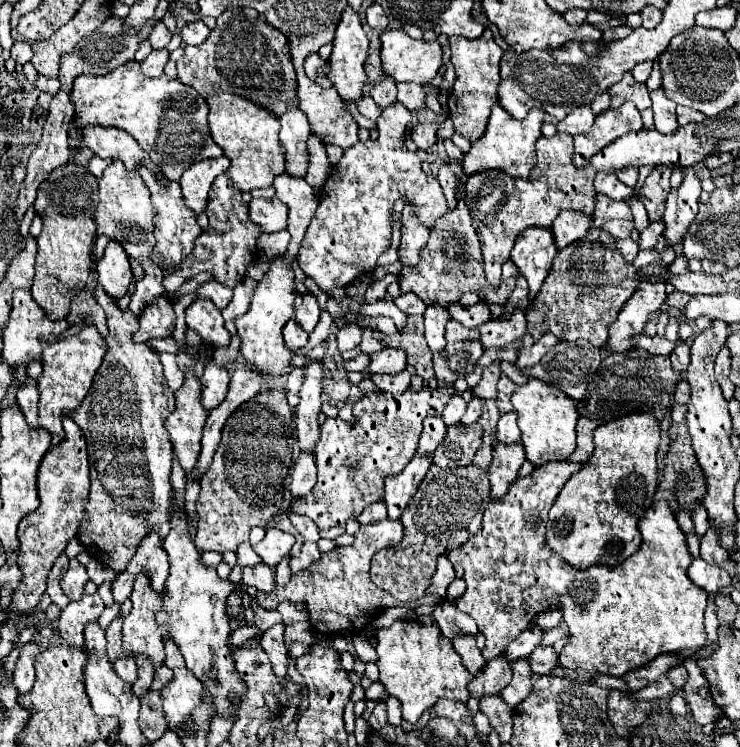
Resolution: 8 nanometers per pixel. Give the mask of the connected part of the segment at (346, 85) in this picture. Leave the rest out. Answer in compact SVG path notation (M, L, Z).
M348 4L342 12L342 20L336 28L336 36L334 36L334 50L330 56L330 72L328 78L334 82L334 88L338 90L338 94L344 100L352 100L356 102L362 96L362 86L366 82L366 72L364 72L364 62L368 56L368 38L362 30L362 22L356 10L352 10L352 6Z

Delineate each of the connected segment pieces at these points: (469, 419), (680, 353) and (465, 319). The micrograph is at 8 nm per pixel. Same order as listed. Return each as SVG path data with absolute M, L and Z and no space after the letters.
M472 396L472 400L468 402L468 410L466 414L462 416L462 422L464 424L474 424L482 414L482 400L478 396Z
M678 342L674 352L670 354L670 362L672 362L672 368L682 374L690 364L690 348L684 342Z
M456 302L456 304L448 306L448 312L450 312L452 320L464 324L466 328L478 328L488 318L492 318L492 314L490 314L490 310L484 302L478 302L474 306L462 306L462 304Z

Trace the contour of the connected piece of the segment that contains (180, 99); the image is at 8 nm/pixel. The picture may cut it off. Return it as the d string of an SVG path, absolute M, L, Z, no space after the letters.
M136 62L118 66L114 72L104 76L82 74L74 80L72 88L76 112L68 130L68 146L74 152L80 148L82 128L88 124L114 126L134 136L152 162L164 170L166 178L178 182L184 170L192 164L222 154L220 146L210 146L210 132L194 132L194 98L196 92L190 86L184 86L180 80L172 80L168 76L148 78Z

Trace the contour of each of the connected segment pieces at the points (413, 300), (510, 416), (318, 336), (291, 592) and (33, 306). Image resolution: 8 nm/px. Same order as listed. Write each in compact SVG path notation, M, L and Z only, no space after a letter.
M400 294L398 298L394 298L394 304L406 312L406 314L424 314L426 312L426 304L416 296L416 294Z
M508 412L498 420L498 442L516 444L520 442L520 428L516 424L516 412Z
M321 310L320 313L322 313L320 314L320 322L318 322L316 328L309 336L306 346L298 350L298 352L295 353L296 355L303 356L308 350L314 348L314 346L323 343L330 333L333 324L333 318L327 311Z
M386 518L376 524L360 526L350 546L346 548L336 546L334 550L322 554L318 562L310 564L310 568L304 568L298 574L292 574L290 582L282 588L276 584L274 590L268 593L258 591L257 602L266 610L276 609L278 603L284 601L304 604L308 610L308 620L312 628L328 636L336 632L362 632L380 608L400 604L398 600L390 600L390 596L370 580L372 556L382 548L390 548L398 544L400 540L402 540L402 524L398 520Z
M16 290L14 292L14 302L12 302L12 312L10 312L10 320L8 326L4 330L4 350L2 350L2 358L8 366L20 364L20 362L32 362L32 360L40 360L40 352L42 352L42 342L57 340L59 334L66 330L68 325L66 319L54 321L46 316L46 312L34 302L30 290Z

